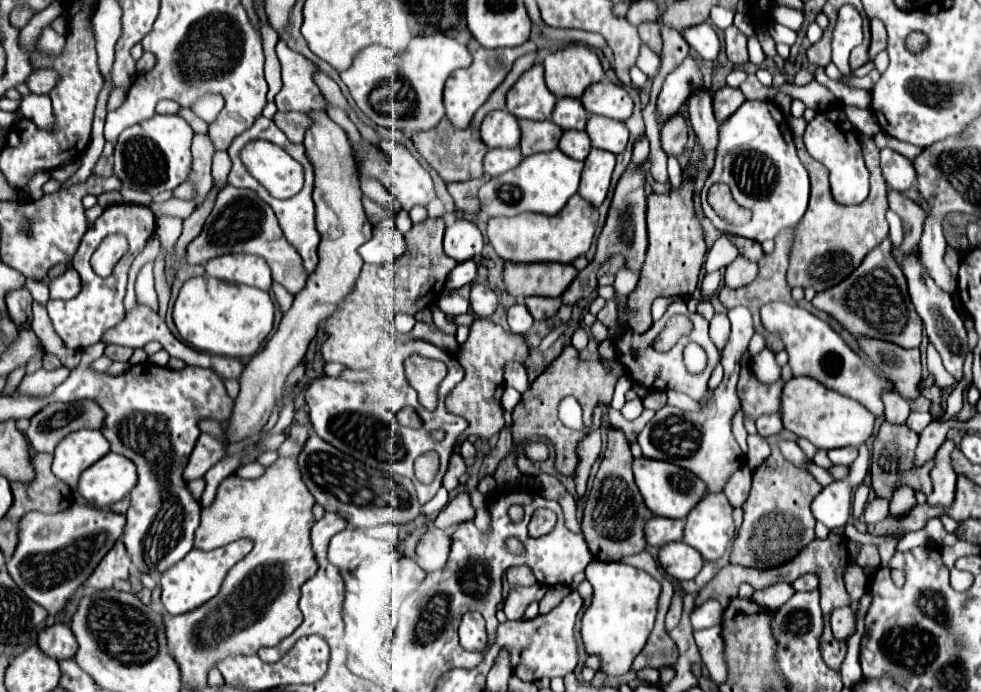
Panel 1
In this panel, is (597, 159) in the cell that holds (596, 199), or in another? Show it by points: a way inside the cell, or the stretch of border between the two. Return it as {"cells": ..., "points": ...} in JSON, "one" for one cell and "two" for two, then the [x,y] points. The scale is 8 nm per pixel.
{"cells":"one","points":[[593,179]]}

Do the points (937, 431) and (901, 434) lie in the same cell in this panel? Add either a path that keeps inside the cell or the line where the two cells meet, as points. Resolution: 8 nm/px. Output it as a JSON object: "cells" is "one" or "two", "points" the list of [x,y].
{"cells":"two","points":[[918,434],[919,442],[915,451],[914,466],[923,466],[928,463]]}

